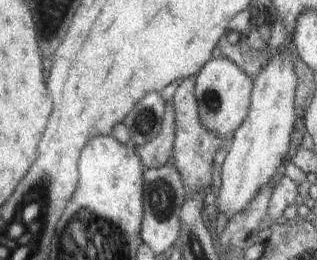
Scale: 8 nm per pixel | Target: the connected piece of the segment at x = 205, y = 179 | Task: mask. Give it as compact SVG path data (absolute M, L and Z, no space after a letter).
M195 77L184 79L174 93L173 109L175 114L175 139L172 155L175 169L181 178L183 187L189 191L210 189L215 154L219 150L227 150L230 145L228 136L217 136L211 133L200 120L198 103L195 101Z

